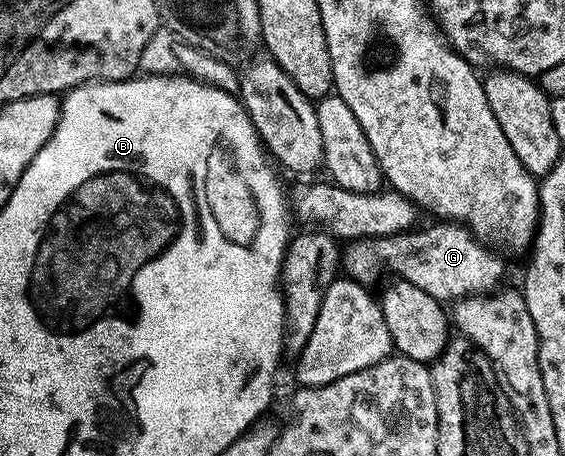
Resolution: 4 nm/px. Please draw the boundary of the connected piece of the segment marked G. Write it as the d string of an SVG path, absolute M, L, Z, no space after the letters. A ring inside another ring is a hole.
M434 224L438 225L428 226L423 233L407 231L393 233L390 237L362 237L359 241L349 242L340 257L345 276L370 287L390 265L391 274L395 278L420 287L421 291L426 291L441 303L453 303L463 297L489 295L503 284L505 263L496 254L489 253L494 251L479 241L465 225Z

